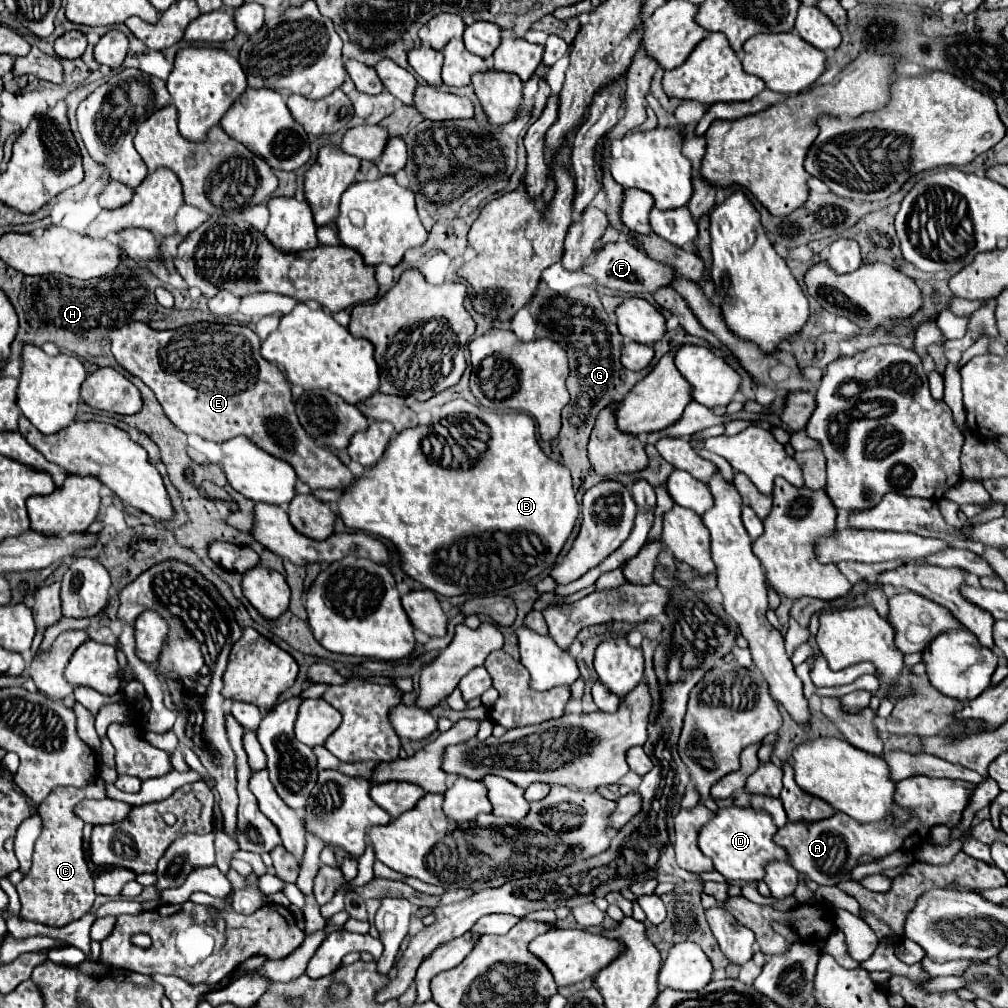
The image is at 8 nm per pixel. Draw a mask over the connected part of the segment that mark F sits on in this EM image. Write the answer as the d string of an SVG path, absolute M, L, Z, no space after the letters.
M616 241L616 243L606 243L600 249L594 249L590 255L590 261L582 265L580 273L592 277L600 287L608 287L614 291L622 293L654 293L658 287L670 285L674 279L674 269L668 269L668 265L662 265L642 251L638 251L634 245L628 241Z

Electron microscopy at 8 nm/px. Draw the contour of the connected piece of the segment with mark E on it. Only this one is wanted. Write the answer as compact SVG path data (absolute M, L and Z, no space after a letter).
M132 321L132 323L126 323L126 325L120 327L120 329L110 331L110 341L112 341L112 355L116 357L116 361L118 361L126 371L130 371L132 375L140 377L140 379L154 391L154 395L156 395L156 399L160 401L160 405L162 405L166 417L168 417L182 433L186 433L186 435L198 435L198 437L208 439L208 441L214 441L214 443L224 443L224 441L228 441L228 439L232 439L232 437L244 435L244 437L248 437L250 441L254 441L260 449L264 449L266 453L270 453L270 455L274 455L274 457L278 457L278 459L288 461L288 463L294 467L294 471L298 473L298 479L304 481L306 485L310 485L312 491L316 491L316 489L346 489L346 487L350 487L350 485L356 481L356 475L350 473L350 469L348 469L336 455L324 451L322 447L318 447L318 465L316 465L316 443L314 443L312 437L308 437L308 433L302 429L302 425L300 425L300 421L298 421L298 417L296 417L294 403L292 403L292 397L290 397L290 383L286 381L284 373L282 373L276 365L272 365L270 361L264 361L264 359L262 359L262 355L260 355L260 339L258 339L258 335L256 335L250 327L244 327L244 325L216 325L216 327L214 327L214 325L198 323L198 325L184 325L184 327L178 327L178 329L172 329L172 331L156 331L156 329L152 329L150 325L146 325L146 323L142 323L142 321Z

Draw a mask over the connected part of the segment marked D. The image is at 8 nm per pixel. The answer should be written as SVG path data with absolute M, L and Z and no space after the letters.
M726 807L720 809L716 817L702 827L698 835L698 847L714 861L716 871L722 873L728 881L762 881L764 867L768 863L790 861L786 849L774 843L774 833L776 825L768 813L756 809Z

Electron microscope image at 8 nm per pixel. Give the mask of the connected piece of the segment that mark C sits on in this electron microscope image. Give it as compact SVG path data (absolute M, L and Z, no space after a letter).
M98 777L98 783L92 781L80 789L56 787L42 801L42 805L38 807L38 813L44 821L44 829L34 847L32 873L28 873L28 877L24 877L16 885L20 903L22 903L20 917L36 923L62 927L70 921L80 919L92 909L96 893L92 885L92 873L86 865L84 849L82 849L84 821L74 813L74 807L82 799L104 799L104 797L106 797L106 781Z

